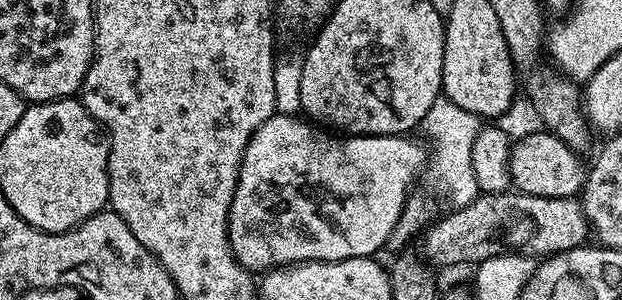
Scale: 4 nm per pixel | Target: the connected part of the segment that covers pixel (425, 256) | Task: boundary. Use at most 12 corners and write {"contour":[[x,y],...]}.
{"contour":[[478,194],[433,221],[434,268],[586,246],[576,198]]}

